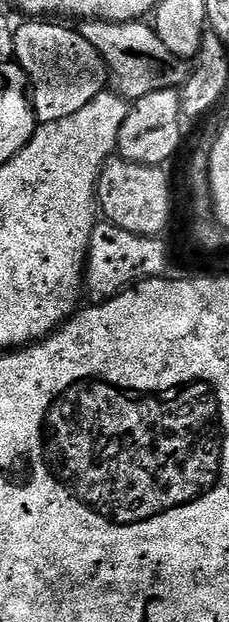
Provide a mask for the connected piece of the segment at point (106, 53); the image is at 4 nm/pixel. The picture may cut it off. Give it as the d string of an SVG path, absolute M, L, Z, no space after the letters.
M87 19L78 26L77 30L96 49L97 55L106 65L108 74L114 79L116 77L127 88L125 93L128 98L138 99L153 91L173 89L180 84L178 82L180 58L173 56L169 47L161 43L154 28L146 20L96 21Z

